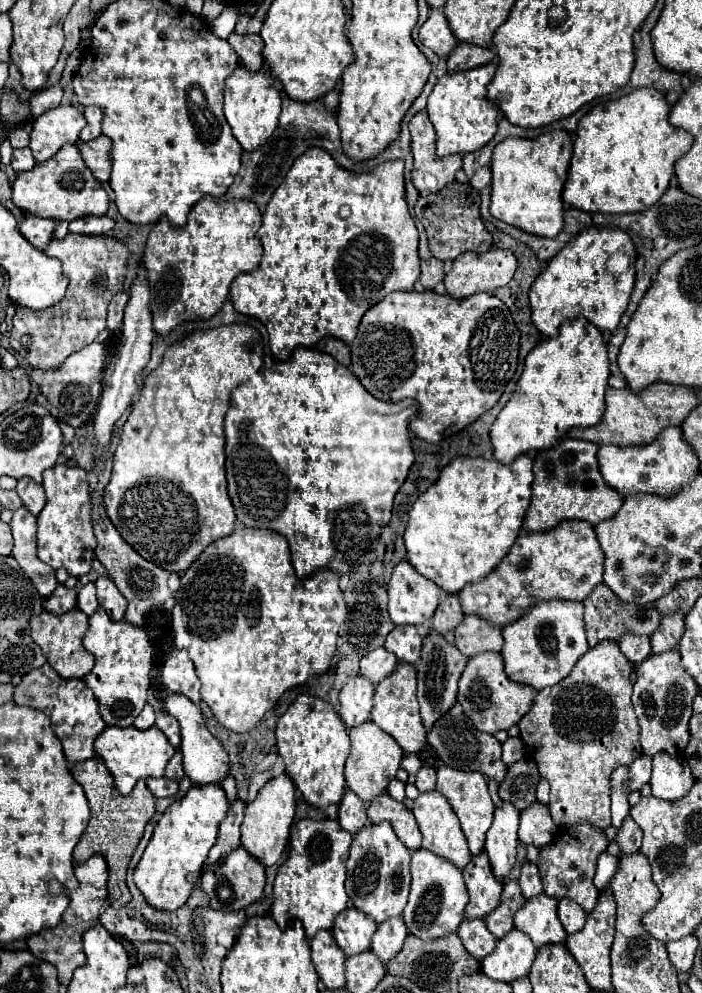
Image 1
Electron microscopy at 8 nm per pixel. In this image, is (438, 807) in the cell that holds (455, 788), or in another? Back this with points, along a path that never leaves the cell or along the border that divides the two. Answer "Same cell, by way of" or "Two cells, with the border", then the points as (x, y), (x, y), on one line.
Two cells, with the border (436, 789), (448, 800), (452, 810), (456, 813), (462, 832), (464, 832), (466, 837), (471, 857)

